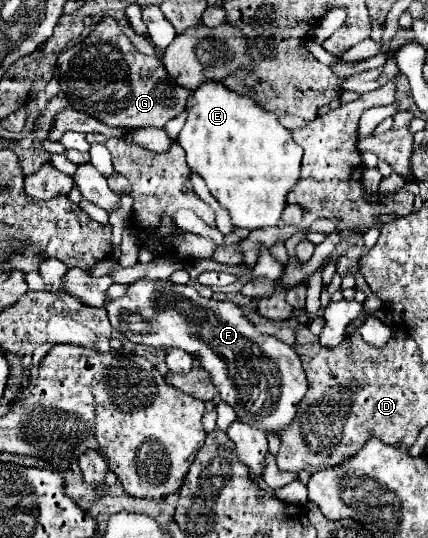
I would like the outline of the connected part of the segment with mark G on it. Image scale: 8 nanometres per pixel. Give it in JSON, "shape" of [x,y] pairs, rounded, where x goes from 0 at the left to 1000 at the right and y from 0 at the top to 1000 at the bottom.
{"shape":[[[241,30],[199,74],[147,93],[133,115],[143,171],[166,186],[166,197],[264,238],[381,238],[400,219],[414,219],[432,204],[437,178],[446,175],[446,167],[395,149],[390,130],[367,104],[329,100],[259,30]]]}

